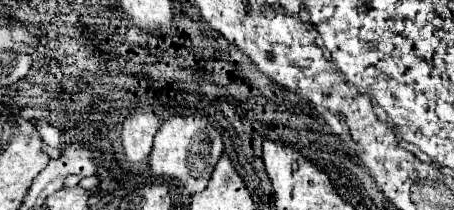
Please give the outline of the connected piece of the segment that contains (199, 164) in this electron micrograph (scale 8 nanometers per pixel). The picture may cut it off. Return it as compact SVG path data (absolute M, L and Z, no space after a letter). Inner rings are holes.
M176 114L162 122L160 130L154 136L154 148L150 152L150 168L156 176L178 178L188 194L196 194L206 188L214 164L224 154L224 138L206 116L200 114Z

